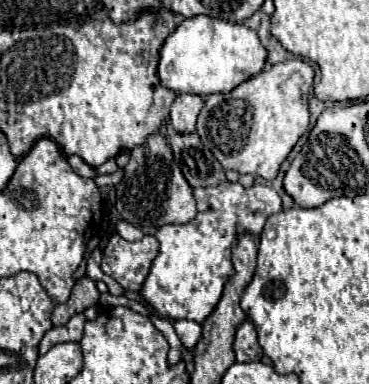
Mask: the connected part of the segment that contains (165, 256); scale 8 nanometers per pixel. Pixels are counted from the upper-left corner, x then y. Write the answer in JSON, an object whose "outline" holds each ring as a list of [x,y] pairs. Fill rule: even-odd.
{"outline":[[[223,181],[215,187],[199,187],[195,189],[197,199],[197,217],[187,225],[163,225],[155,237],[159,241],[159,253],[151,261],[149,273],[145,277],[145,283],[141,287],[141,295],[151,305],[159,317],[165,319],[189,319],[203,323],[207,315],[215,309],[215,303],[219,303],[219,295],[223,293],[223,287],[227,279],[235,273],[231,263],[231,243],[239,235],[239,231],[249,231],[255,237],[259,237],[265,221],[269,215],[281,211],[281,197],[277,191],[269,185],[253,185],[245,189],[241,183]]]}

